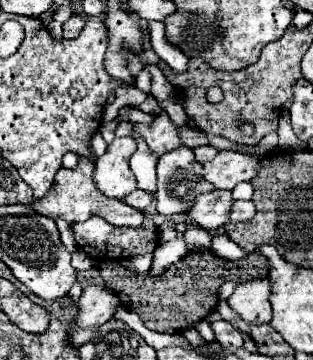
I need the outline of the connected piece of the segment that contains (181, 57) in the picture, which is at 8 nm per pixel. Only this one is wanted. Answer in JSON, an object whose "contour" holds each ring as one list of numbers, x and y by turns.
{"contour":[[148,23,148,31,150,31,150,41,152,41,152,49,156,51,156,55,166,61,172,69,182,71,188,65,188,57,168,41,166,31,164,31,164,23]]}

